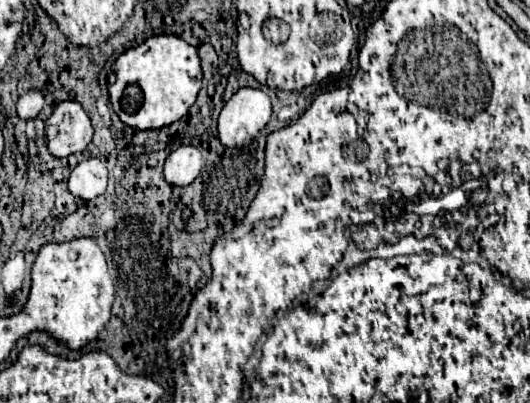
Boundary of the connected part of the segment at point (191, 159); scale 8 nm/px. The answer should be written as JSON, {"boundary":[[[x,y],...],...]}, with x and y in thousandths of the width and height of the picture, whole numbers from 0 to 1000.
{"boundary":[[[340,360],[328,370],[309,404],[309,444],[321,459],[358,459],[381,419],[381,385],[362,360]]]}

